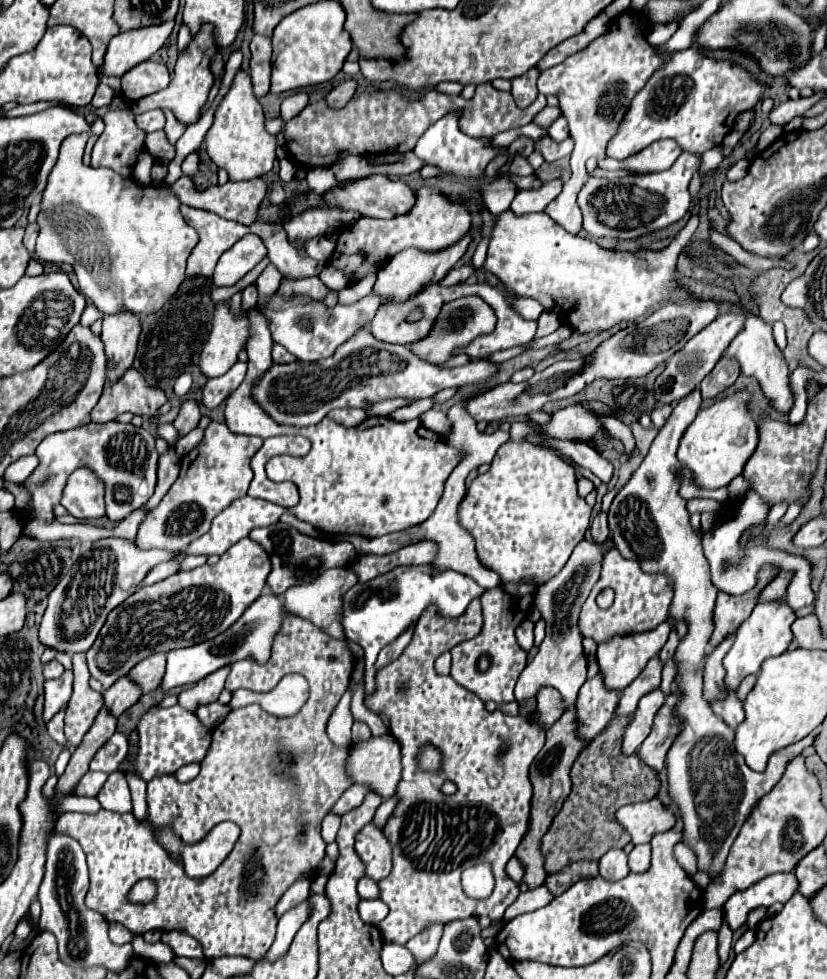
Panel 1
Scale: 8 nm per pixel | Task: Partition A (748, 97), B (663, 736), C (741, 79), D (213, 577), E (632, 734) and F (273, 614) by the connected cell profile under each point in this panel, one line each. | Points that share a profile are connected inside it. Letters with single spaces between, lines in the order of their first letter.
A C
B
D
E
F

